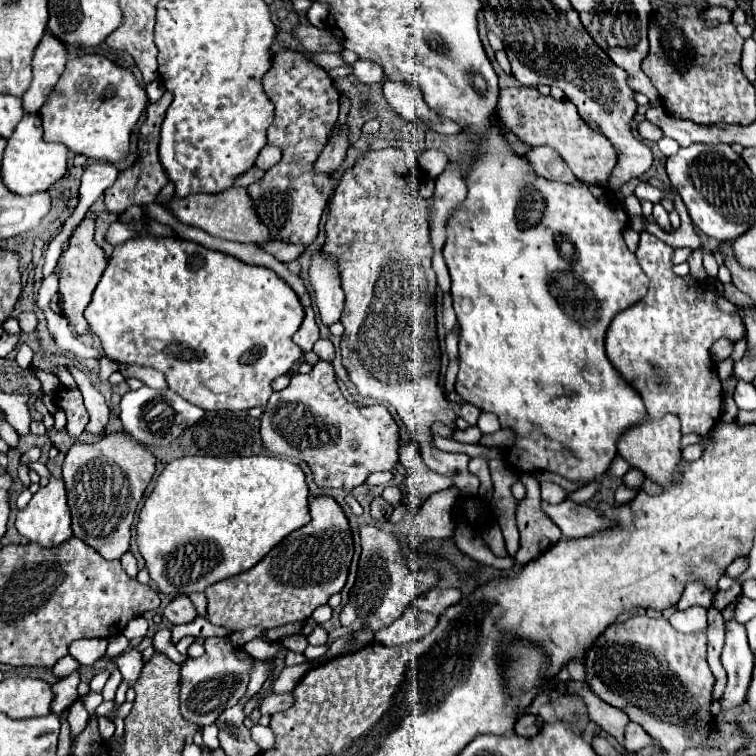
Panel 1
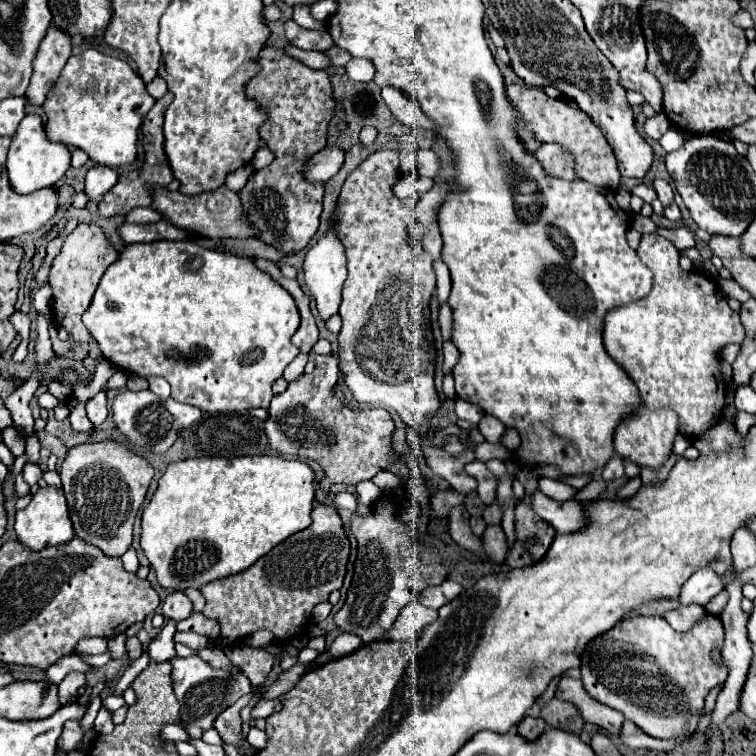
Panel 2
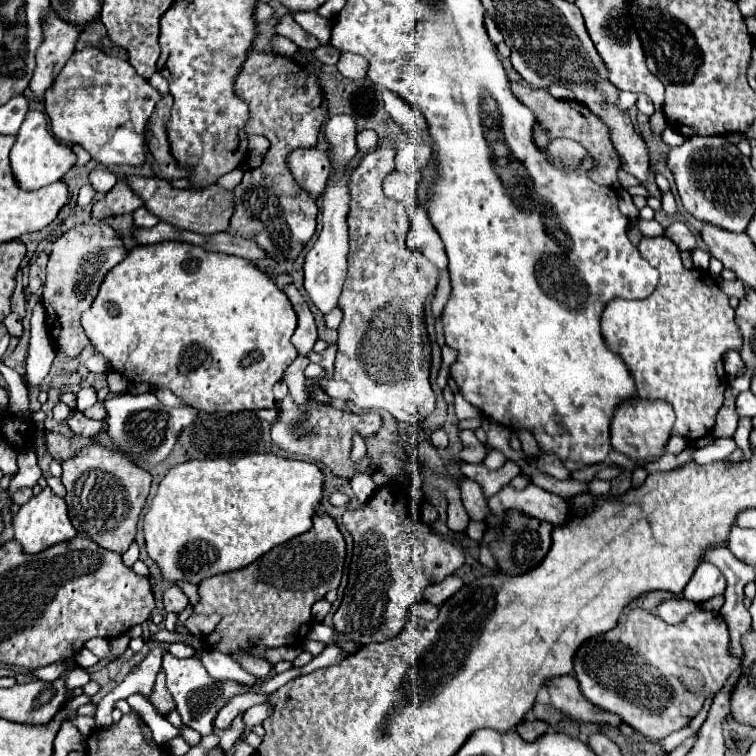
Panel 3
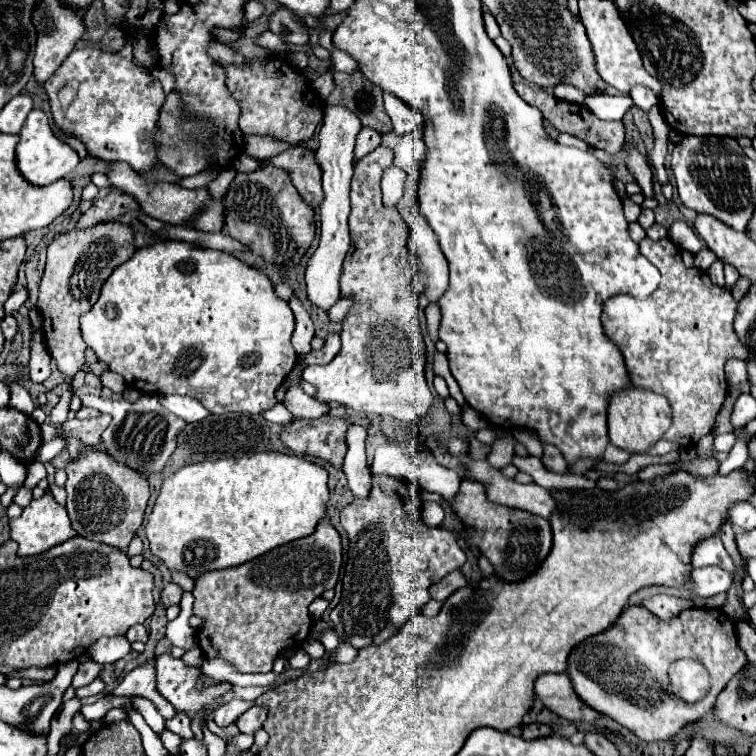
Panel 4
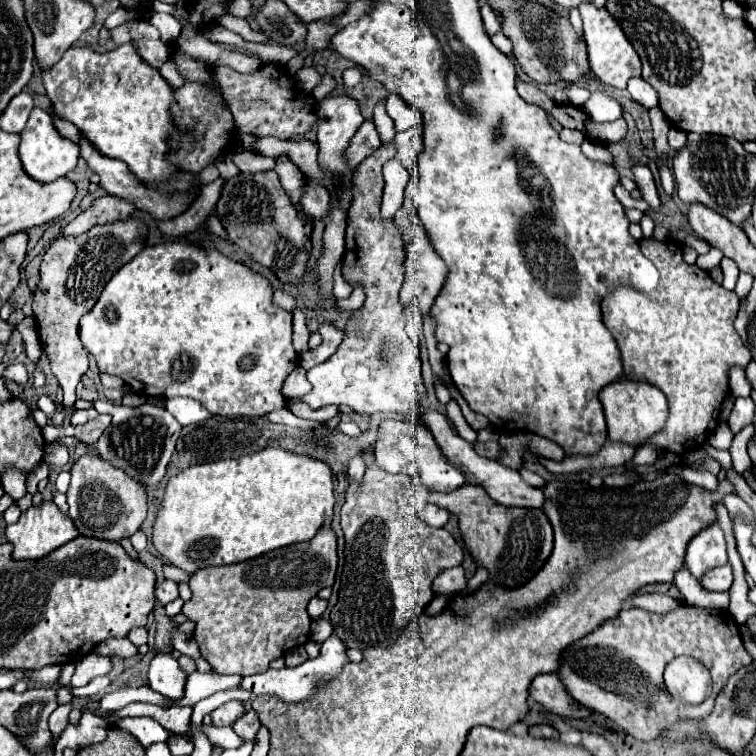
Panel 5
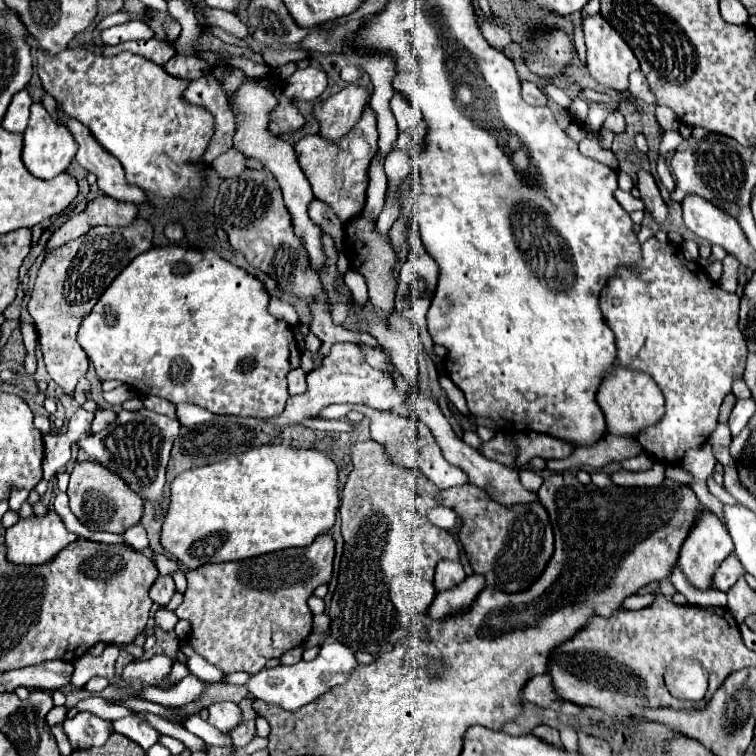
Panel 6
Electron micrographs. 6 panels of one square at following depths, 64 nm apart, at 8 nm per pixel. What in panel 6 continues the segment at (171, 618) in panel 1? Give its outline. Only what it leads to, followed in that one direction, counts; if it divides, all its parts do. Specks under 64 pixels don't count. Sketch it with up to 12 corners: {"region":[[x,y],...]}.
{"region":[[158,576],[150,598],[166,606],[176,592],[172,576]]}

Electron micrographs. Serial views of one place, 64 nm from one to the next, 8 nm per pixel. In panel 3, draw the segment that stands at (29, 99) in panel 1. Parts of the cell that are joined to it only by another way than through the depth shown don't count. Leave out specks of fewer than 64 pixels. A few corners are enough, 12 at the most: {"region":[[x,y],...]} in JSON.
{"region":[[48,10],[30,88],[46,92],[82,28]]}

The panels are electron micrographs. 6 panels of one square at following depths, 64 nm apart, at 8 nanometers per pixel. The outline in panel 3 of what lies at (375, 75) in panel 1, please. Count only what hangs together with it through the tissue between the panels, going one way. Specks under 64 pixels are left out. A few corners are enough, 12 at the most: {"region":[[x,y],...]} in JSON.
{"region":[[342,52],[336,68],[356,80],[366,76],[368,62],[362,56]]}

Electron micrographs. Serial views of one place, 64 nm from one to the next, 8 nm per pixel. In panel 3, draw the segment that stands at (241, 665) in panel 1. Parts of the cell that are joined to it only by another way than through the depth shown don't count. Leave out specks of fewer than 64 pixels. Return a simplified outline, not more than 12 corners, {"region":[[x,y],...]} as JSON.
{"region":[[162,658],[182,722],[202,736],[232,696],[248,690],[212,680],[200,660]]}

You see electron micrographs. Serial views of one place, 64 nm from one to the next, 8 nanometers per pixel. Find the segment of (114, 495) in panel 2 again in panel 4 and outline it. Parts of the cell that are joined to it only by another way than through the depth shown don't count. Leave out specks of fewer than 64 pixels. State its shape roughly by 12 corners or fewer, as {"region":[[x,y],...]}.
{"region":[[84,448],[66,466],[78,536],[126,550],[148,480]]}

